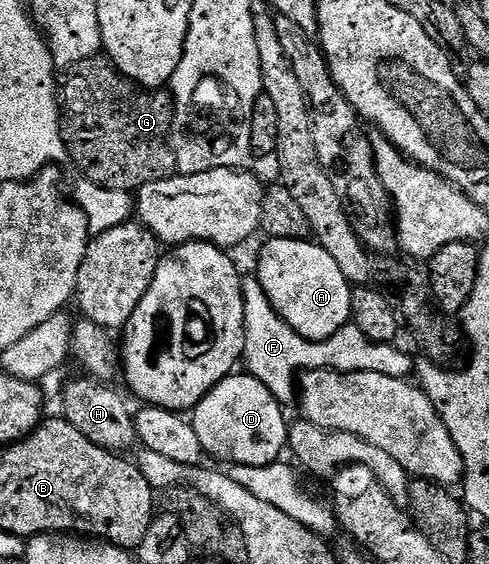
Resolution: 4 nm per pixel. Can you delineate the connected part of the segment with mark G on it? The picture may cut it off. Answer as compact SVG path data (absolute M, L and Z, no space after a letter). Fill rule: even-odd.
M96 57L94 59L86 59L80 63L74 63L72 67L66 68L64 77L57 87L57 98L59 100L59 128L61 129L61 137L63 144L67 147L67 154L70 162L75 162L77 166L83 170L82 174L90 179L98 186L107 190L121 190L130 193L138 192L139 188L156 183L157 181L165 181L172 178L176 174L175 159L173 149L171 148L171 129L175 115L175 97L167 89L144 89L131 82L126 75L119 72L114 63L106 57Z

